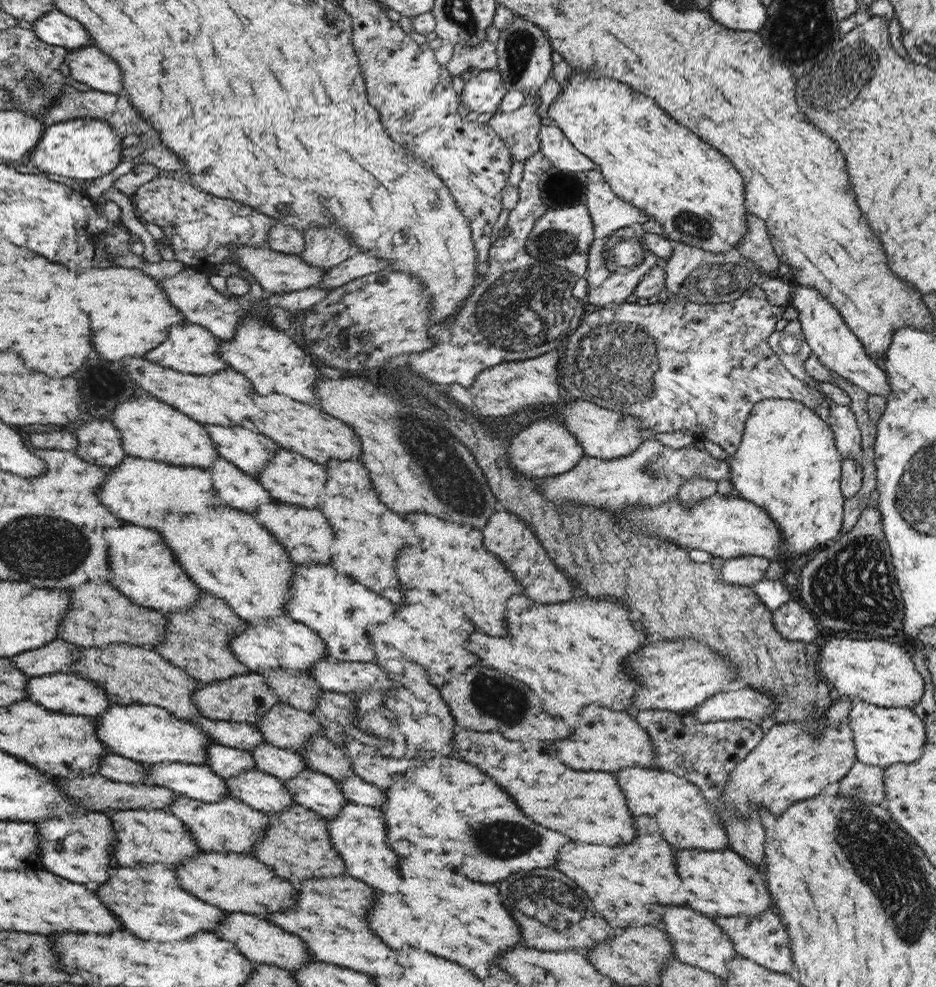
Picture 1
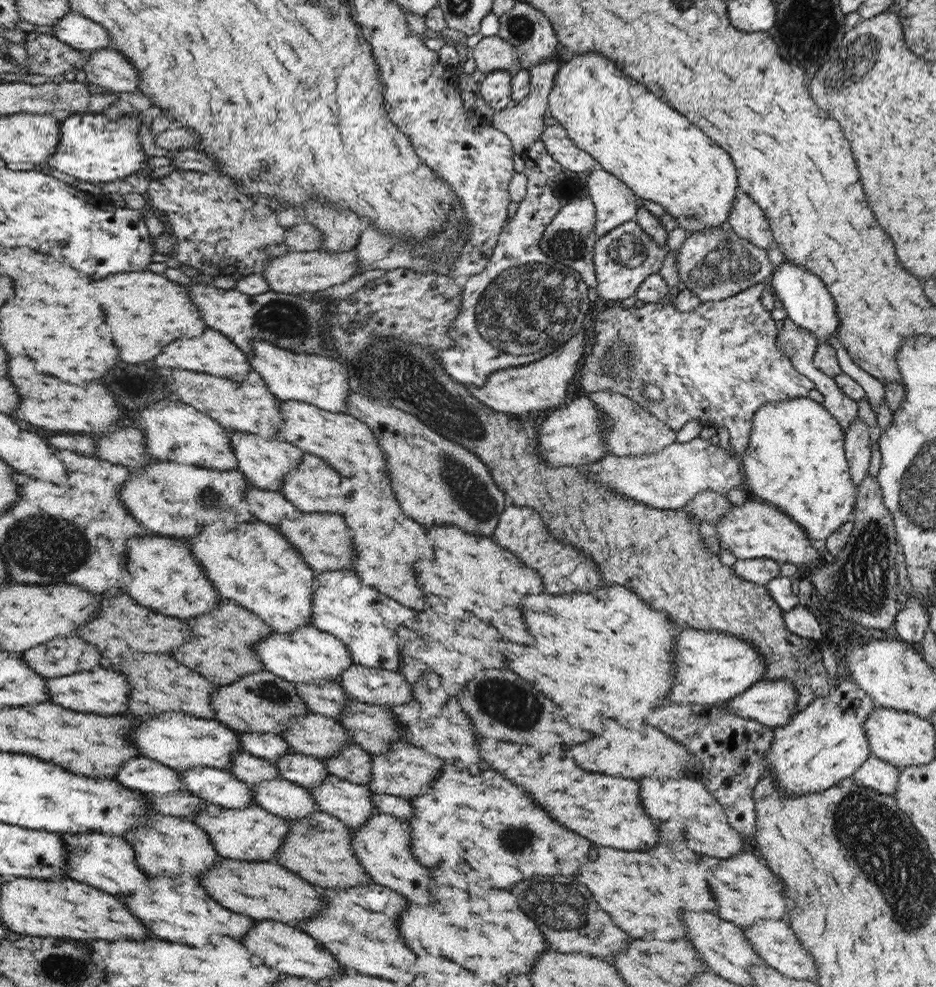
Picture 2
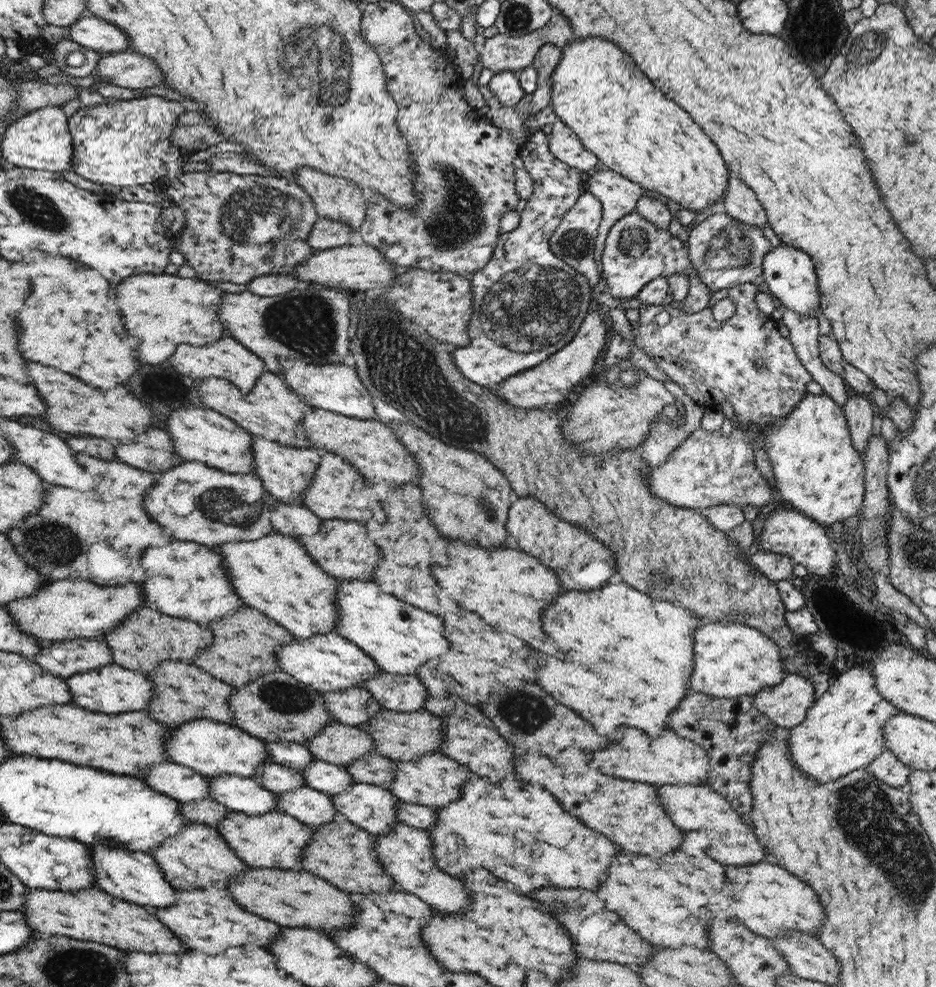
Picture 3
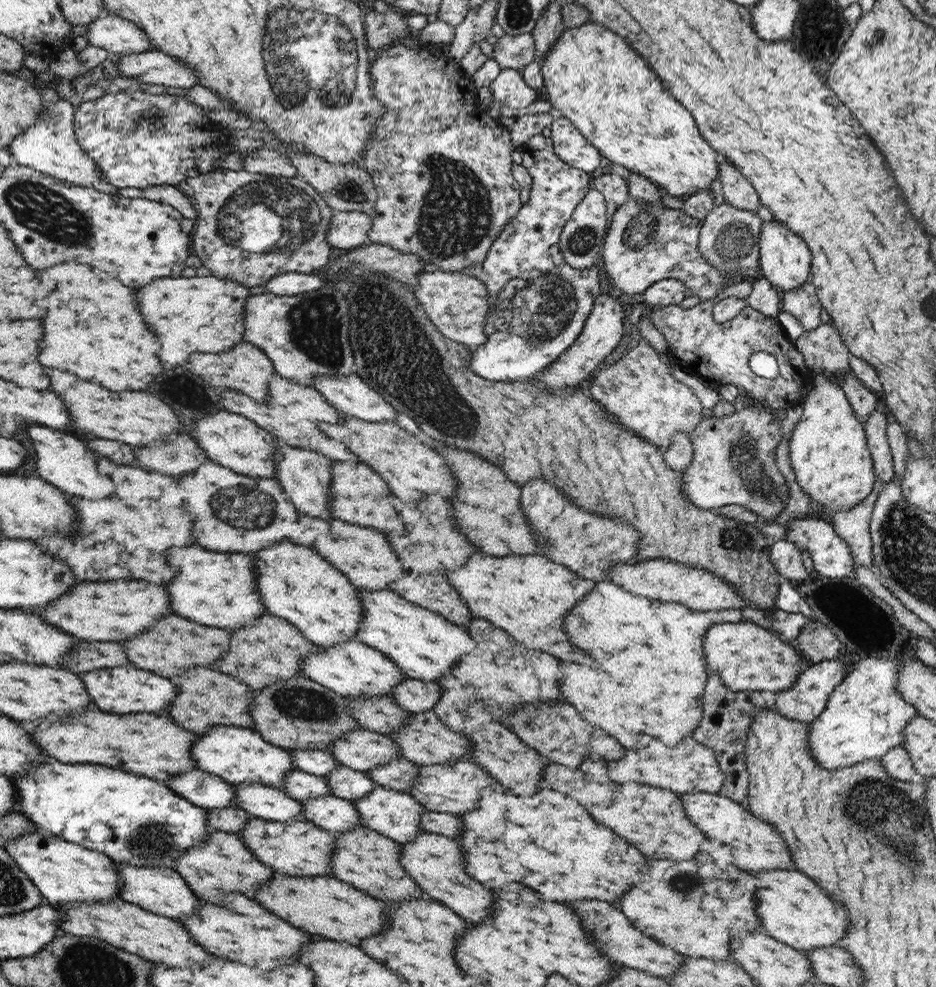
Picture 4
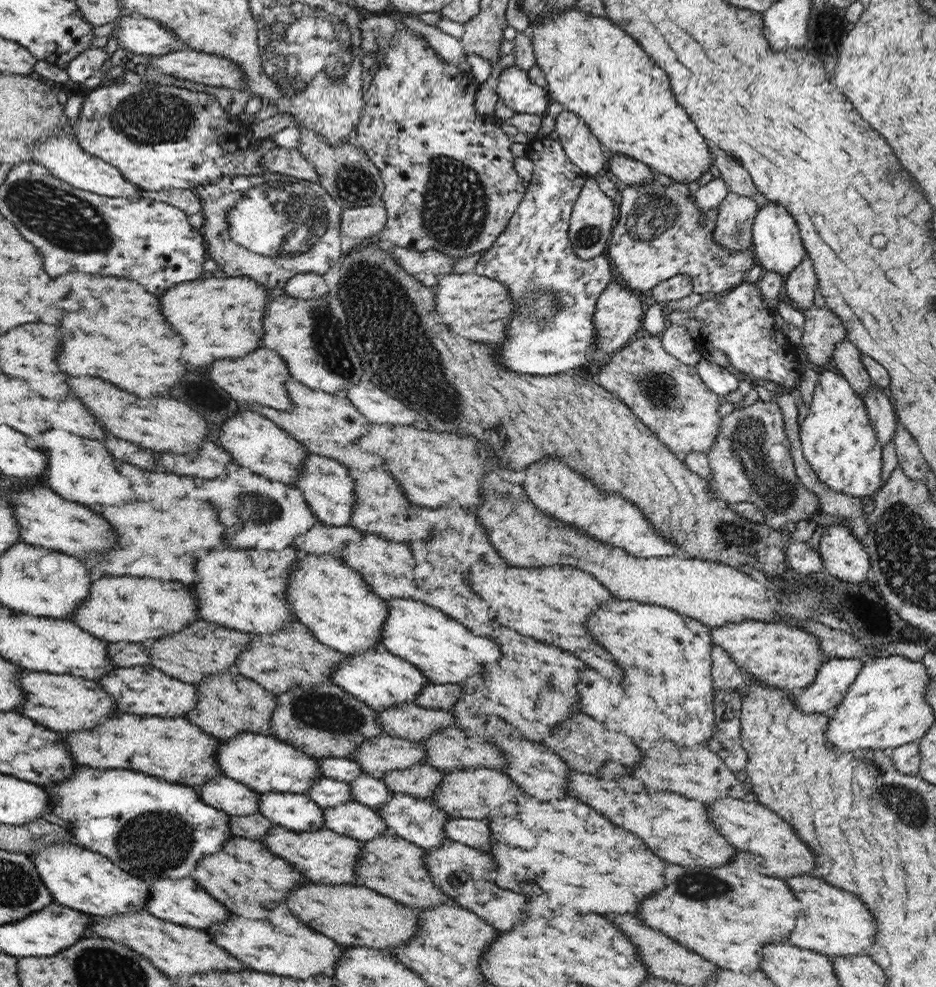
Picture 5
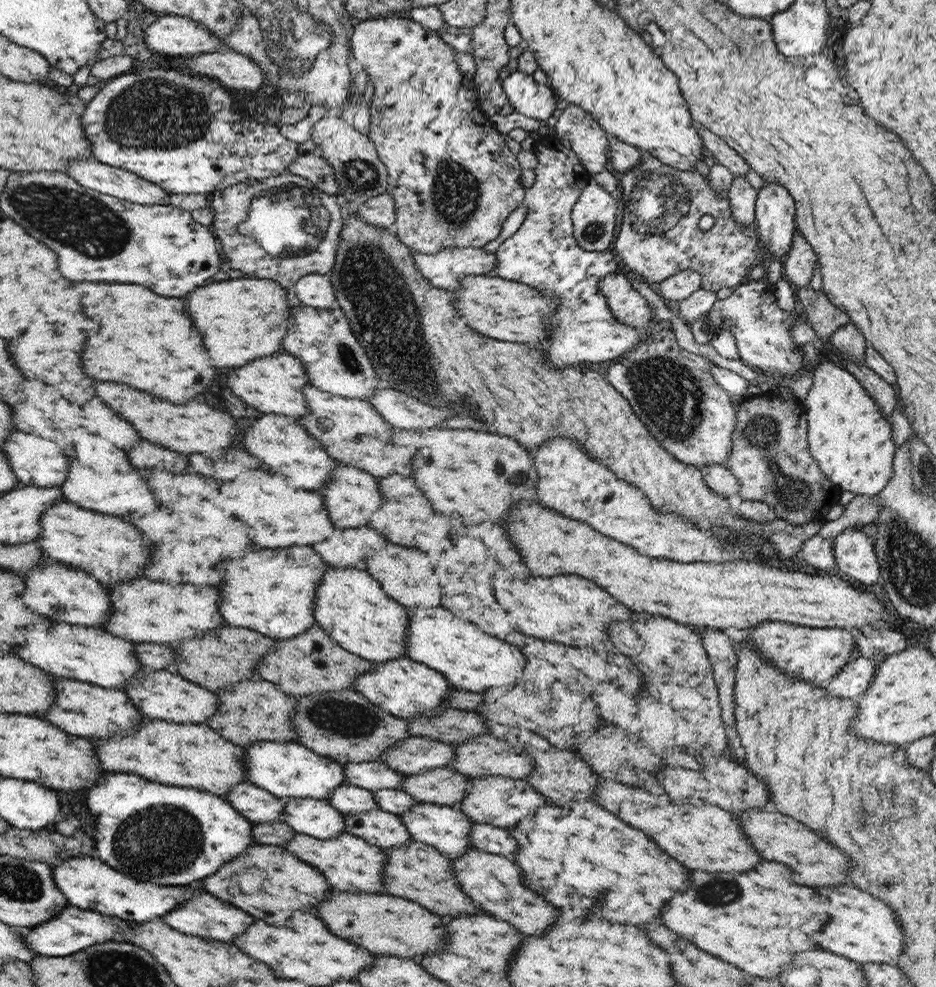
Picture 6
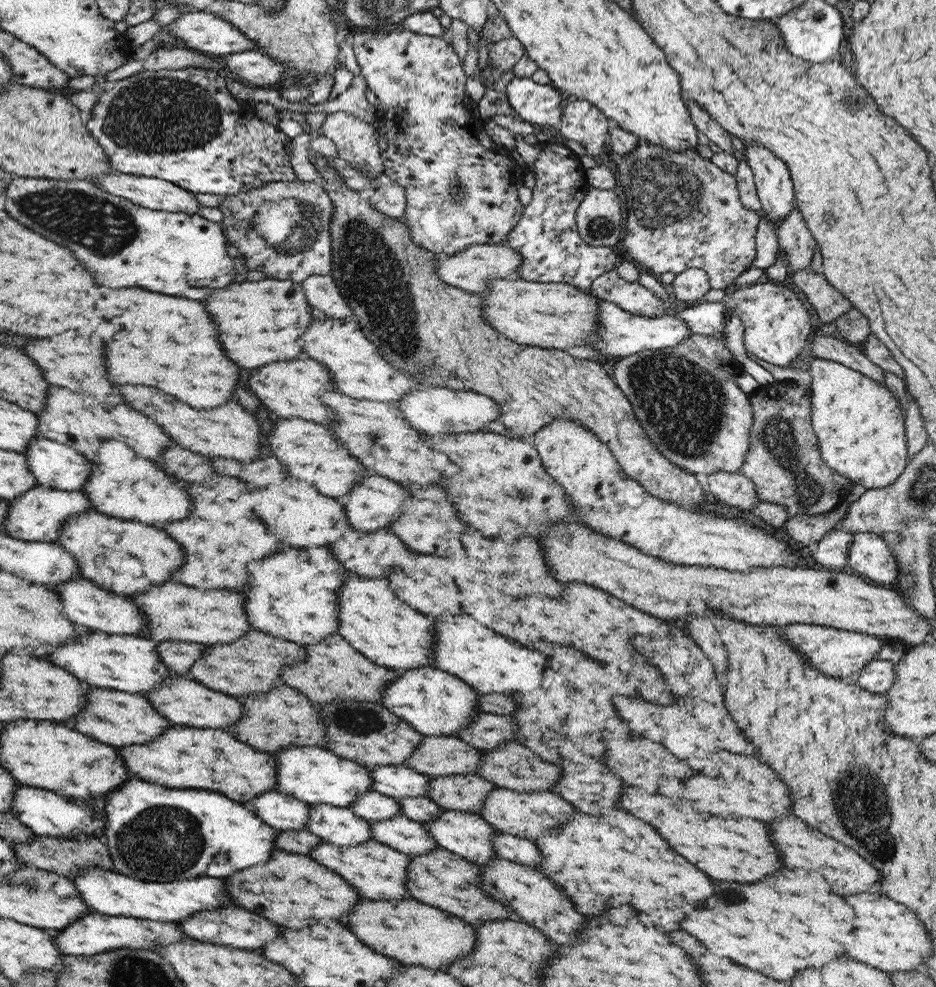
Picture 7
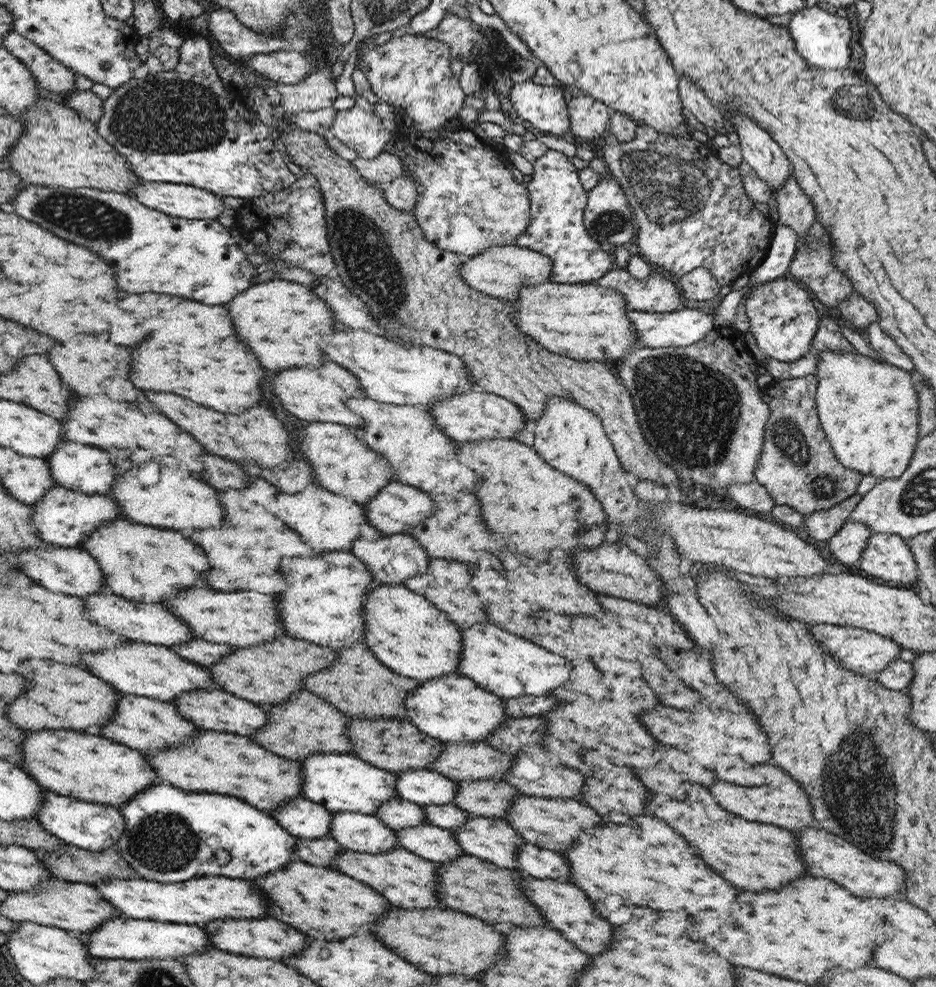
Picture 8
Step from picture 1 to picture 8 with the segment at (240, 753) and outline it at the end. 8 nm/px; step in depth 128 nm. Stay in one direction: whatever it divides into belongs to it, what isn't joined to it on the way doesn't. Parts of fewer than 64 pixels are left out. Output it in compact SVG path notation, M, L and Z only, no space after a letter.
M400 797L386 799L378 807L376 818L394 831L428 823L426 822L426 814L424 814L422 806L410 802L410 800L402 800Z

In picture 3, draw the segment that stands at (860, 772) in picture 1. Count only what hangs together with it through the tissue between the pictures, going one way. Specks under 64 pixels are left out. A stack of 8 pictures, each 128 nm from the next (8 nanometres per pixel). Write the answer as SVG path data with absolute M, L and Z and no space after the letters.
M887 748L867 768L870 774L874 774L874 778L878 778L878 780L888 784L888 786L894 786L894 788L907 786L911 770Z

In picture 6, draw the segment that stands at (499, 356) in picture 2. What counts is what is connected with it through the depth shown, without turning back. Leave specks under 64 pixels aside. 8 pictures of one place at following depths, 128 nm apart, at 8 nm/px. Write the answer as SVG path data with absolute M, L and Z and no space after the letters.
M544 136L541 141L534 144L532 152L537 156L537 165L534 168L536 181L525 192L523 203L528 206L528 213L520 228L498 247L495 252L496 267L488 275L526 284L540 290L542 296L552 296L554 300L558 298L560 303L548 321L550 337L546 337L546 346L539 348L544 352L544 364L549 368L564 369L566 366L576 366L580 363L606 362L618 358L638 347L642 341L646 341L650 333L648 328L632 328L618 322L612 316L607 300L598 288L600 278L612 274L618 266L614 254L610 250L584 250L578 246L573 236L572 209L592 176L581 166L576 154L564 146L556 136Z

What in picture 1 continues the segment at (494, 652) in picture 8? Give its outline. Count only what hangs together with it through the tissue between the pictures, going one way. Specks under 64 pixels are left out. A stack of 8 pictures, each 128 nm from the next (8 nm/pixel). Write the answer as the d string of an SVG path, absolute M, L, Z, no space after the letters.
M300 564L295 566L293 584L290 585L289 612L292 621L304 623L321 635L329 647L329 658L348 662L375 662L375 651L371 649L366 634L368 625L384 623L390 615L396 614L396 606L380 594L374 594L369 587L354 582L347 575L340 576L329 564Z

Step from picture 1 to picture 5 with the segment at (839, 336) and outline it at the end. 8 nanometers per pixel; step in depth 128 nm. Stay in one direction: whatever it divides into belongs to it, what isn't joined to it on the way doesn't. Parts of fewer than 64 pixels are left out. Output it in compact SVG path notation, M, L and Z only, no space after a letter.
M774 202L764 204L754 218L752 234L752 251L764 272L774 270L776 274L788 278L788 274L802 262L804 256L807 256L796 221L784 206L774 204Z

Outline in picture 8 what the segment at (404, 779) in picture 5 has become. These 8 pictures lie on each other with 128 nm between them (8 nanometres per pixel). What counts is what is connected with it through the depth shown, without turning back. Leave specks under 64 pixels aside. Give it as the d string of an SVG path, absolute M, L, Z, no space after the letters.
M478 779L458 781L458 791L452 805L476 817L506 817L512 801L521 793L503 779Z

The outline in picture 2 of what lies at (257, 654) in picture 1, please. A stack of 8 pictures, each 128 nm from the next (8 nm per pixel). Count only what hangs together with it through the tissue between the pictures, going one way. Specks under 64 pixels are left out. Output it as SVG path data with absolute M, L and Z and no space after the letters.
M308 624L293 633L280 634L274 631L258 641L256 646L258 659L265 664L265 671L292 683L336 680L354 665L349 647L340 638Z

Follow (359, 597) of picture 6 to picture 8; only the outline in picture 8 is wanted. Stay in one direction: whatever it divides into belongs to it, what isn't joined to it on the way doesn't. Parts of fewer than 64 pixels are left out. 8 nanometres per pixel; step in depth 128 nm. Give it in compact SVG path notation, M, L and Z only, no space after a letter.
M374 583L374 589L366 595L366 617L364 644L374 652L374 656L393 670L396 674L426 681L434 677L458 674L460 661L460 630L444 616L444 613L434 608L434 604L424 596L412 592L404 584Z

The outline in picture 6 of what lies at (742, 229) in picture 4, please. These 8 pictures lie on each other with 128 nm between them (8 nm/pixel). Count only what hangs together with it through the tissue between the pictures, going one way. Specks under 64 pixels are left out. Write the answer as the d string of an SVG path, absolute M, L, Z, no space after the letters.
M733 178L728 190L728 198L730 198L730 212L734 222L738 222L740 226L755 224L757 190L746 178Z

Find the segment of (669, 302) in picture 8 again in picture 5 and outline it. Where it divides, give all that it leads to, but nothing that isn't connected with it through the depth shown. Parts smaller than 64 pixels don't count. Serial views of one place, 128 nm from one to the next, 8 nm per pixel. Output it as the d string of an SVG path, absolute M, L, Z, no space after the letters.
M610 282L609 286L602 290L596 303L594 313L594 330L596 330L596 341L598 352L594 354L615 353L617 350L624 347L632 339L635 338L638 328L640 328L644 312L642 310L642 302L633 294L633 291L628 288L622 288L617 283Z

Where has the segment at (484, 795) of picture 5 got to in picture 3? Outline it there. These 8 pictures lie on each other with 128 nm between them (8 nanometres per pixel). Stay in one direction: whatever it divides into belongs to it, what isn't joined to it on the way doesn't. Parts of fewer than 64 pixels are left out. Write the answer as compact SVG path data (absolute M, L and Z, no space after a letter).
M428 752L418 759L393 761L393 779L385 786L400 801L436 809L456 801L462 793L462 785L472 776L475 775L466 767L462 767L442 752Z

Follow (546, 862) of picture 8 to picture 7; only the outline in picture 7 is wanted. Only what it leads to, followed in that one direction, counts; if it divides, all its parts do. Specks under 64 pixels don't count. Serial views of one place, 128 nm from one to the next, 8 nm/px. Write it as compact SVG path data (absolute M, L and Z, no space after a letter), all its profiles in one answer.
M496 833L492 835L492 844L494 844L498 857L538 869L542 852L538 850L534 841L519 836Z

